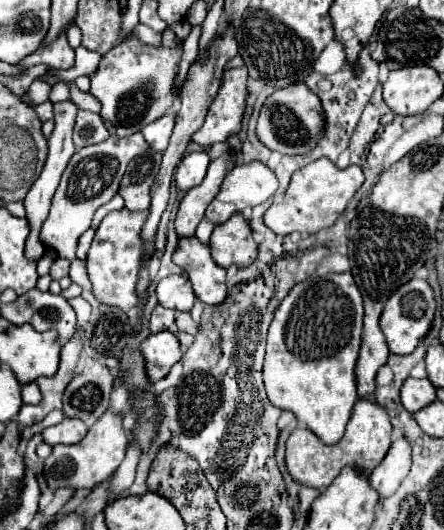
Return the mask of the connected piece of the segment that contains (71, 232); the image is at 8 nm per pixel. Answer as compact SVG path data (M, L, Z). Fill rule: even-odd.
M134 133L130 137L114 137L110 135L106 141L98 145L88 145L84 149L78 149L72 159L68 161L66 171L62 173L60 185L52 197L52 207L48 213L48 219L42 225L40 231L40 241L54 249L58 257L66 257L68 261L76 259L76 243L84 231L90 229L90 221L94 211L108 203L116 193L118 185L122 181L122 175L128 167L128 163L138 155L148 149L146 139L142 133Z

